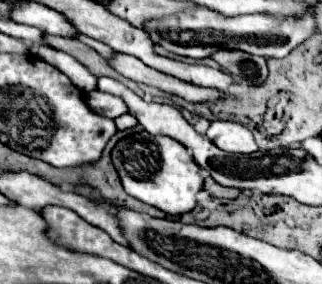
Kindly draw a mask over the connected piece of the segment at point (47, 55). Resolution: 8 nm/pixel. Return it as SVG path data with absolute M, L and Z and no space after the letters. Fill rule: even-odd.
M28 44L28 52L52 66L56 66L60 72L64 72L82 92L92 92L96 90L96 76L86 68L82 66L76 58L72 58L70 54L64 54L60 50L54 50L50 48L48 44Z

